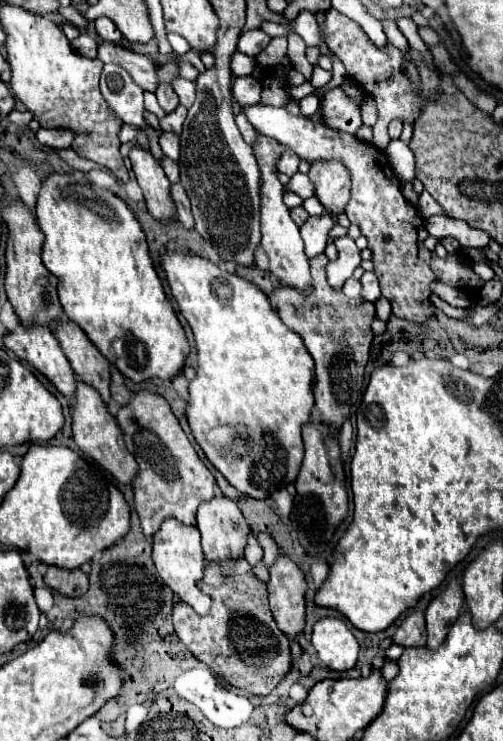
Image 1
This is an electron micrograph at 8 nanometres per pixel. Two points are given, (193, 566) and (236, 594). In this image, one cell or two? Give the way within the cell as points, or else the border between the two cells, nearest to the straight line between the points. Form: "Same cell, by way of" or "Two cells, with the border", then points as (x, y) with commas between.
Two cells, with the border (210, 610), (212, 598), (209, 595), (206, 595), (198, 586), (199, 580), (202, 580), (202, 577), (204, 576), (205, 564), (207, 562)

